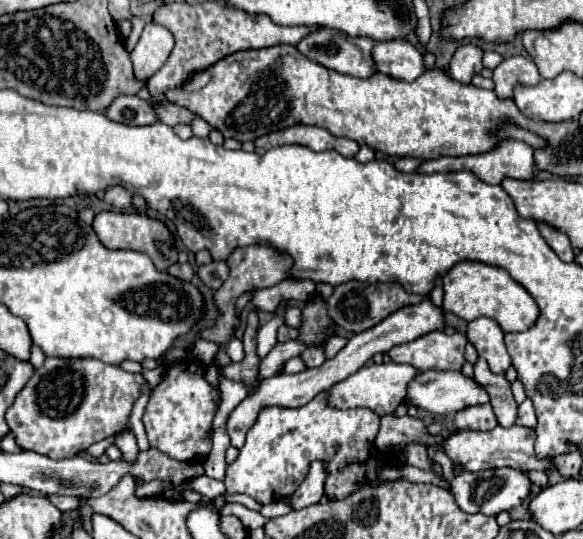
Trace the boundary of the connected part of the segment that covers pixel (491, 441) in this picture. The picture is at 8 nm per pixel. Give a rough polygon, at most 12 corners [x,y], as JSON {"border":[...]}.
{"border":[[453,429],[443,451],[465,471],[551,471],[535,431]]}

